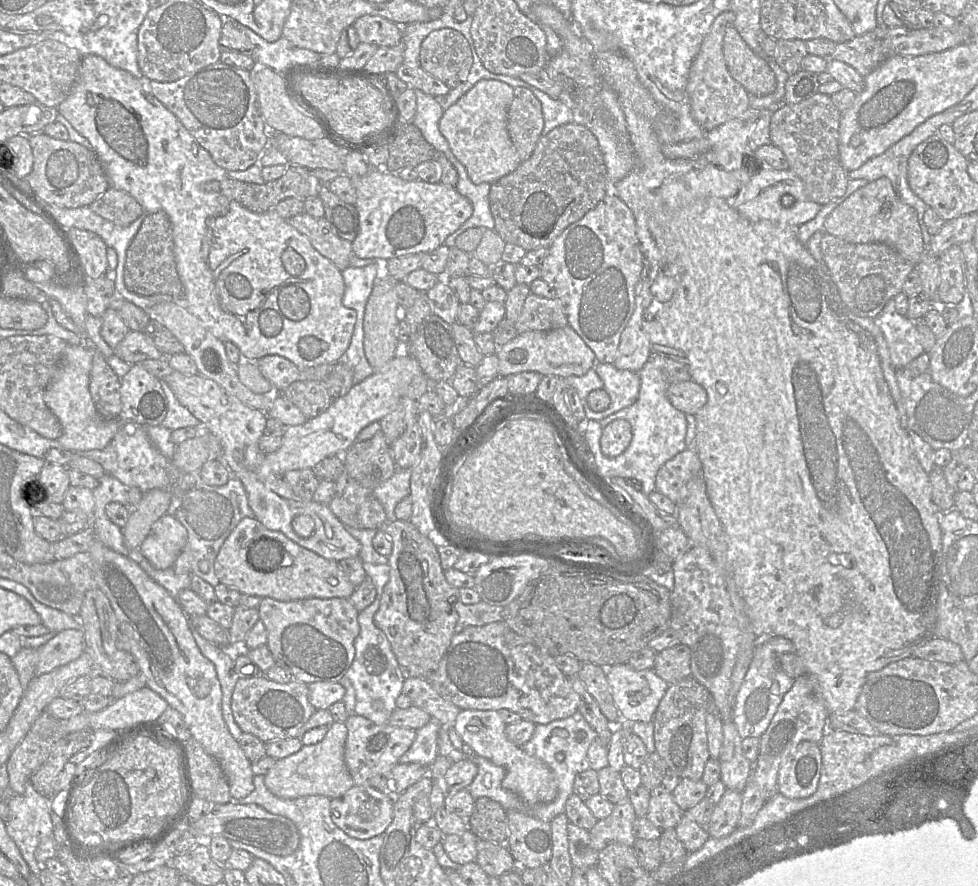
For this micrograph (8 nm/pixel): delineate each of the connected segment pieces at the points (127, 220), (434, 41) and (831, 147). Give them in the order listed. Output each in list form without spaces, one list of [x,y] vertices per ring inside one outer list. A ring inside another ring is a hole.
[[[113,186],[89,207],[99,216],[121,227],[129,226],[144,213],[142,206],[134,197]]]
[[[434,30],[421,43],[421,68],[444,82],[450,89],[467,79],[472,63],[469,42],[458,30]]]
[[[816,93],[792,105],[783,105],[773,111],[770,122],[770,143],[786,156],[789,168],[803,182],[807,198],[822,206],[841,197],[847,188],[848,172],[843,168],[839,155],[839,123],[841,112],[833,104],[830,95]]]

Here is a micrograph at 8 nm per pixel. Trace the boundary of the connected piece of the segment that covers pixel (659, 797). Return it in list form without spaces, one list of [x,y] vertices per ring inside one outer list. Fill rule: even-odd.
[[[662,785],[651,790],[646,818],[661,830],[675,828],[684,811],[675,802],[672,792]]]

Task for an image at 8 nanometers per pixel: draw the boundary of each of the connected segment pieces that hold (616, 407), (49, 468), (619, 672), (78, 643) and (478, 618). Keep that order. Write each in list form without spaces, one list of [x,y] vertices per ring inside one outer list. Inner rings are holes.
[[[596,362],[593,369],[603,382],[603,388],[610,397],[610,405],[602,412],[595,412],[594,420],[607,417],[634,404],[640,389],[637,372],[617,369],[610,363]]]
[[[46,463],[35,483],[40,484],[41,501],[62,504],[71,486],[68,472],[68,466]]]
[[[627,663],[606,668],[606,677],[625,724],[652,721],[670,685],[653,669],[635,670]]]
[[[82,628],[58,632],[37,649],[36,675],[43,675],[77,660],[85,651],[85,634]]]
[[[458,600],[455,609],[458,613],[458,621],[454,628],[454,635],[459,634],[467,627],[484,626],[502,621],[504,607],[493,606],[483,601],[466,605]]]

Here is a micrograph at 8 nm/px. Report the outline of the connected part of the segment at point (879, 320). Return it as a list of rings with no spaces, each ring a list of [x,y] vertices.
[[[890,299],[874,318],[887,342],[893,367],[904,368],[925,353],[919,340],[916,323],[897,313],[894,299]]]

